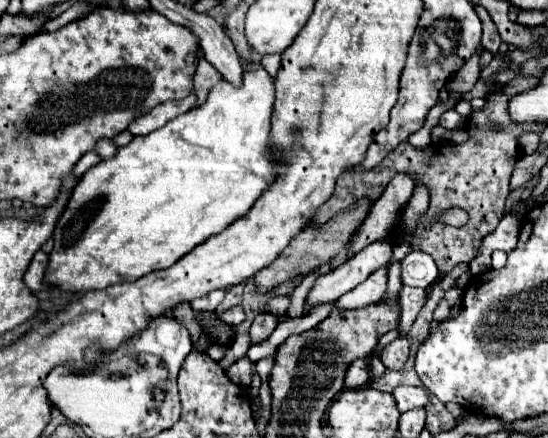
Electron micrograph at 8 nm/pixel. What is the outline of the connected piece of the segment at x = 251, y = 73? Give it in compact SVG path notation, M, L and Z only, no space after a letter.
M250 62L250 66L244 68L240 86L234 86L226 78L220 78L220 82L208 92L208 98L202 106L192 108L190 112L178 116L176 120L170 120L166 126L162 126L146 136L134 136L134 140L128 146L118 148L114 158L102 160L94 168L90 168L82 176L82 180L76 184L76 188L68 200L68 206L54 228L54 236L52 236L54 250L50 252L50 266L48 266L46 280L66 292L78 292L78 294L82 294L86 290L94 290L94 288L106 288L106 286L112 286L118 282L134 282L154 270L170 268L176 260L180 260L192 248L196 248L210 236L218 236L218 232L224 232L234 220L242 218L252 208L252 204L262 196L262 192L272 186L272 182L278 178L278 170L282 168L282 162L276 160L278 150L270 140L270 124L272 124L272 112L274 112L274 88L276 88L276 80L266 72L266 68L260 62Z

